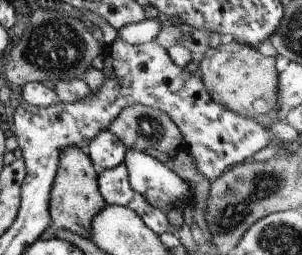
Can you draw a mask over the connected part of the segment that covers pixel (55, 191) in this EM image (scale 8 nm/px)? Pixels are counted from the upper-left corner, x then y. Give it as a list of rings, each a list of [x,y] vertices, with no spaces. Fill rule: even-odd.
[[[66,147],[59,153],[56,175],[50,186],[49,213],[51,225],[57,231],[67,230],[80,237],[90,239],[90,223],[98,211],[106,206],[98,192],[97,174],[86,152],[78,147]]]

